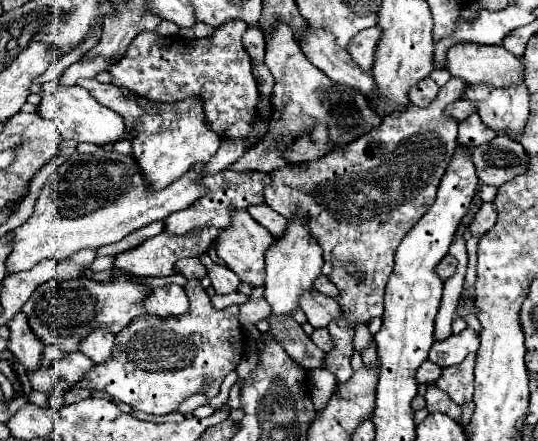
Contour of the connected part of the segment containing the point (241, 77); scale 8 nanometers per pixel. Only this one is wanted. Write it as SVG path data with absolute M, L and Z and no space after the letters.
M233 19L233 21L219 25L211 37L189 39L189 41L181 39L181 37L163 37L163 35L157 35L155 31L143 31L141 35L137 35L137 39L133 39L133 43L129 45L129 51L125 51L125 55L117 63L109 65L107 71L113 73L113 83L117 87L127 87L133 95L145 97L149 101L173 103L173 101L187 99L189 95L199 97L203 101L205 123L221 139L241 139L251 147L265 137L267 125L263 129L253 125L259 119L257 113L259 113L261 93L259 93L257 81L253 77L251 57L241 41L241 36L247 28L247 24L241 19Z

